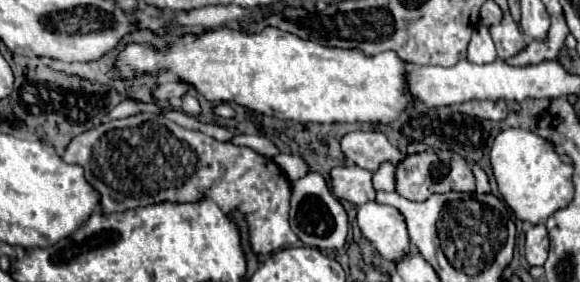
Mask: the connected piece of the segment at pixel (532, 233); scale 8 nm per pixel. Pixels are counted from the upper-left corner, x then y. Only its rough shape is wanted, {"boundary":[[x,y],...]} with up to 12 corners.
{"boundary":[[544,224],[526,232],[526,260],[544,266],[548,232]]}

